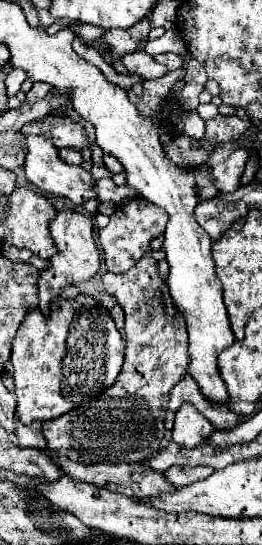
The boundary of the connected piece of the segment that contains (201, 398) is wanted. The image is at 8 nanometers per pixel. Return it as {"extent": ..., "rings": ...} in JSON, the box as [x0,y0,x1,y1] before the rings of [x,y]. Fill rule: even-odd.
{"extent":[168,375,214,417],"rings":[[[186,375],[186,377],[188,377],[188,379],[182,379],[178,385],[172,387],[168,407],[170,407],[172,411],[178,411],[178,407],[190,403],[190,405],[194,405],[194,407],[206,417],[206,415],[208,415],[206,411],[210,409],[208,403],[214,403],[214,401],[210,401],[210,399],[206,399],[206,395],[202,395],[198,383],[196,383],[190,375]]]}

